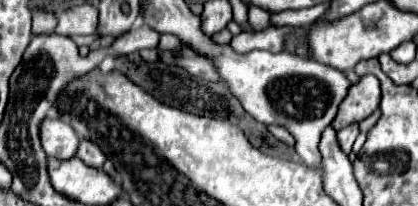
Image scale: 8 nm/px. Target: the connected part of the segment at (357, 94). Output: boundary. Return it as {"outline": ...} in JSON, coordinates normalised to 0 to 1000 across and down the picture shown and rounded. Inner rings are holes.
{"outline":[[[871,364],[861,403],[837,422],[828,490],[818,490],[804,578],[794,587],[799,626],[823,626],[842,597],[871,587],[909,510],[909,413],[895,364]]]}

